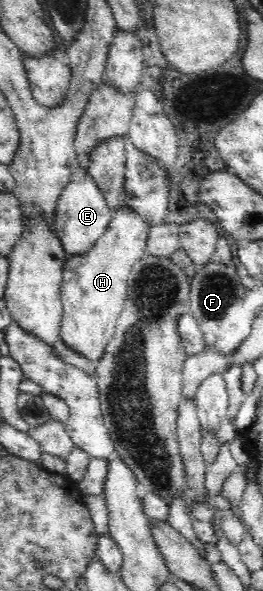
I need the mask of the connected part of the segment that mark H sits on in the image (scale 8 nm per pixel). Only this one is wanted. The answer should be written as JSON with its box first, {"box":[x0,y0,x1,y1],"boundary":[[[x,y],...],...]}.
{"box":[60,203,152,361],"boundary":[[[123,203],[113,211],[107,231],[89,251],[75,253],[66,259],[60,294],[64,311],[60,338],[91,361],[99,361],[113,339],[117,320],[127,299],[133,264],[147,255],[148,233],[152,226],[151,222],[137,216],[131,206]]]}

